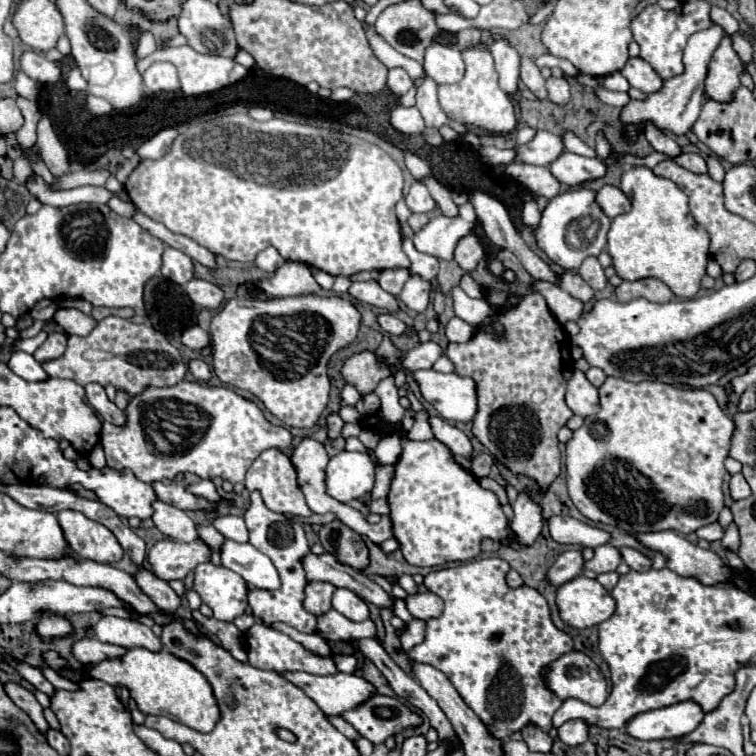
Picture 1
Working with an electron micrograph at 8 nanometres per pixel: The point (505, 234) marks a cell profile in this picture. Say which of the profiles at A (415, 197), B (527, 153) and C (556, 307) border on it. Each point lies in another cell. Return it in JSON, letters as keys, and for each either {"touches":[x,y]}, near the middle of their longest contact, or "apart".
{"A":"apart","B":"apart","C":{"touches":[543,281]}}

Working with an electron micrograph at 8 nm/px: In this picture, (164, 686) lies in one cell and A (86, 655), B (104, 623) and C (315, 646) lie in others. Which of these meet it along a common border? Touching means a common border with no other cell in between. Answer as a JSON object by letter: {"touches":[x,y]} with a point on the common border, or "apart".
{"A":{"touches":[112,658]},"B":{"touches":[144,648]},"C":"apart"}

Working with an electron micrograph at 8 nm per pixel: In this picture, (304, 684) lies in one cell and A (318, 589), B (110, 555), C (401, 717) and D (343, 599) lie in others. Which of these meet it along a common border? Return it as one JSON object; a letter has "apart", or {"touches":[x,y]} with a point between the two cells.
{"A":"apart","B":"apart","C":{"touches":[358,705]},"D":"apart"}

